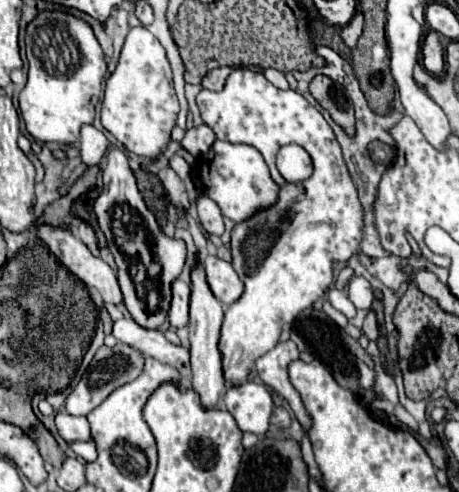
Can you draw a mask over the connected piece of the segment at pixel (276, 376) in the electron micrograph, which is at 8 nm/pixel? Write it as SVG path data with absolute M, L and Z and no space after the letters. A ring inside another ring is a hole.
M292 340L280 342L270 352L266 352L264 356L260 356L256 360L256 372L264 384L272 386L290 404L296 418L302 422L304 430L308 430L310 416L306 414L306 410L302 406L302 398L296 392L296 388L290 384L290 378L288 378L288 364L294 362L296 358L298 358L296 344Z

